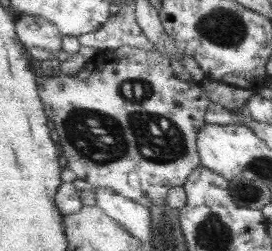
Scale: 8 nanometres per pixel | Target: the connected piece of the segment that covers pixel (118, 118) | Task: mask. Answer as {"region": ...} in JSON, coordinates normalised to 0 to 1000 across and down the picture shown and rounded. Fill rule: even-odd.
{"region":[[[478,183],[393,199],[382,227],[316,251],[294,291],[140,311],[147,378],[213,522],[213,574],[250,641],[246,665],[320,737],[404,749],[548,829],[610,813],[629,753],[673,741],[743,653],[728,554],[735,518],[761,494],[776,390],[735,331],[654,315],[632,243],[588,199]]]}

